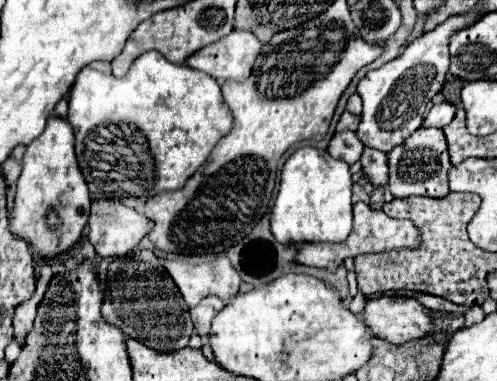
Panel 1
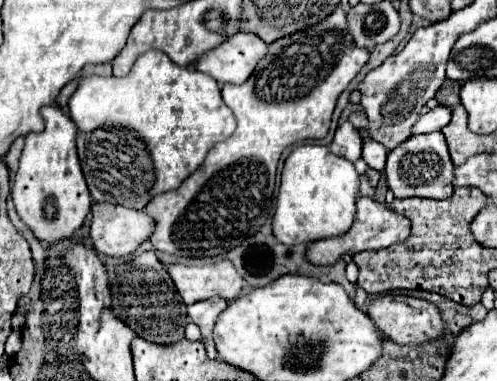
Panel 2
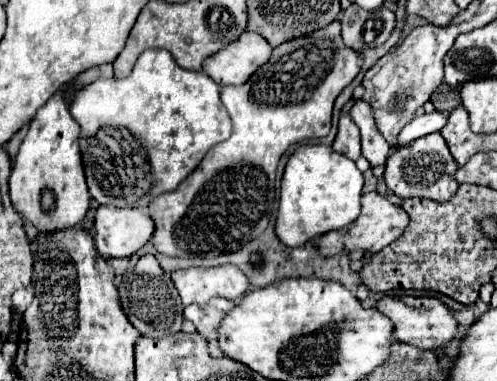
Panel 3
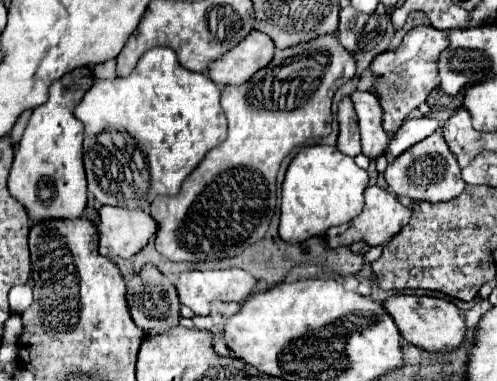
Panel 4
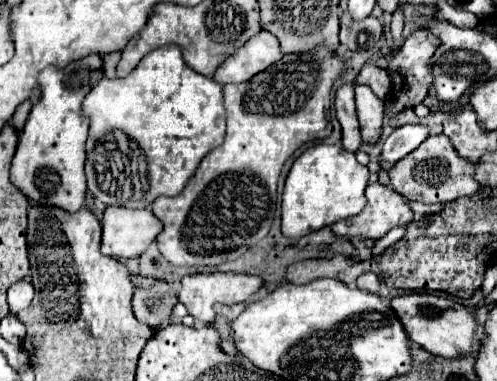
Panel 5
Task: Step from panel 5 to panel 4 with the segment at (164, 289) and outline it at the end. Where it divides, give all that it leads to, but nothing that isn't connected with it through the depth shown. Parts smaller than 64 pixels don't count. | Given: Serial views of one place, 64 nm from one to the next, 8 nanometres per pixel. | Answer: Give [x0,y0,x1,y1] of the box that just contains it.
[126,264,180,336]

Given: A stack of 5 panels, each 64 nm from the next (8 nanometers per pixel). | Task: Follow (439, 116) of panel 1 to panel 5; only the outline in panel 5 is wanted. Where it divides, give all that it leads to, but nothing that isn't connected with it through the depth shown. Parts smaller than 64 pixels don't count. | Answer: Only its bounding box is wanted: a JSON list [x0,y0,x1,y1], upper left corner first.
[382,122,428,164]

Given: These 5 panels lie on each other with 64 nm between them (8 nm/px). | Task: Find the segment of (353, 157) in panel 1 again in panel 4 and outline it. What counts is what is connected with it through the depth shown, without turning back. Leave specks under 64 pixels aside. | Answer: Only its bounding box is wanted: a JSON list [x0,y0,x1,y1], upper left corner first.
[336,96,360,156]

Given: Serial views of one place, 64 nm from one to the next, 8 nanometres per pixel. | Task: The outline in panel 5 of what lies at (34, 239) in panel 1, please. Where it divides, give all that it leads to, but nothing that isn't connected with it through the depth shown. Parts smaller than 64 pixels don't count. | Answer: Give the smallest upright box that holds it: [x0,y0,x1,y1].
[10,54,102,212]

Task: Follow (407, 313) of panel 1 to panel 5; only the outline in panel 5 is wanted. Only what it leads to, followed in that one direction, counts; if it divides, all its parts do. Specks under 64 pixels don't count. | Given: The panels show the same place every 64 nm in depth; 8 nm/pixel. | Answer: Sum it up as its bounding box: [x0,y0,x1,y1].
[390,294,478,358]

